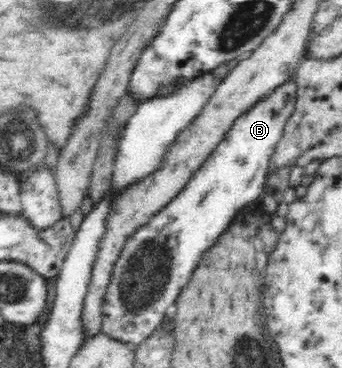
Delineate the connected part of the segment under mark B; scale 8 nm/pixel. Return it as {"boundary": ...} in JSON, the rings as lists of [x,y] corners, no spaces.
{"boundary":[[[290,78],[282,85],[278,85],[270,95],[260,99],[252,109],[244,112],[234,121],[218,147],[190,178],[184,190],[180,191],[180,194],[176,195],[160,213],[152,216],[150,223],[138,229],[125,243],[121,257],[114,265],[102,305],[100,334],[108,335],[136,349],[158,329],[165,314],[172,310],[170,305],[175,303],[182,287],[188,283],[202,253],[216,243],[245,206],[254,206],[257,198],[263,195],[268,165],[276,144],[283,136],[285,125],[294,113],[296,102],[297,85],[294,78]]]}

